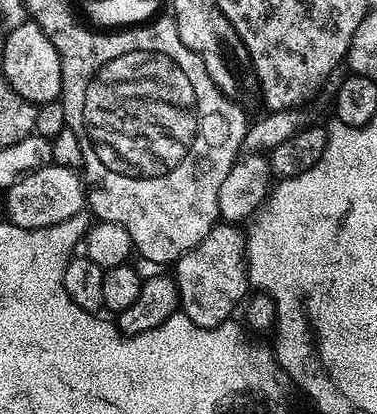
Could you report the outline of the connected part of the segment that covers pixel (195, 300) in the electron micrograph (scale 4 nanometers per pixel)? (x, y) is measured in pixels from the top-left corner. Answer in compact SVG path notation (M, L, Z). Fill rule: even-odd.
M225 221L218 223L199 245L181 255L174 266L173 276L180 291L180 310L200 327L217 327L226 322L249 290L248 238L246 232L237 227L240 226Z

